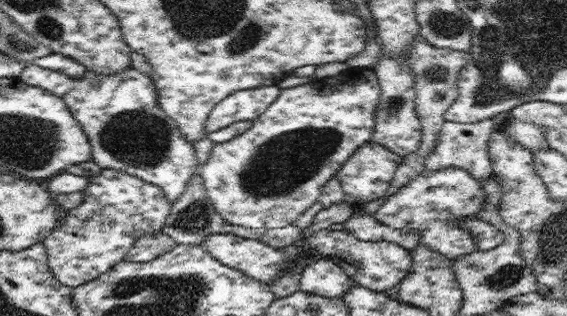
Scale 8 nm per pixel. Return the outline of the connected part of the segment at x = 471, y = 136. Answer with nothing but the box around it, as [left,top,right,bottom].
[425,119,498,185]

